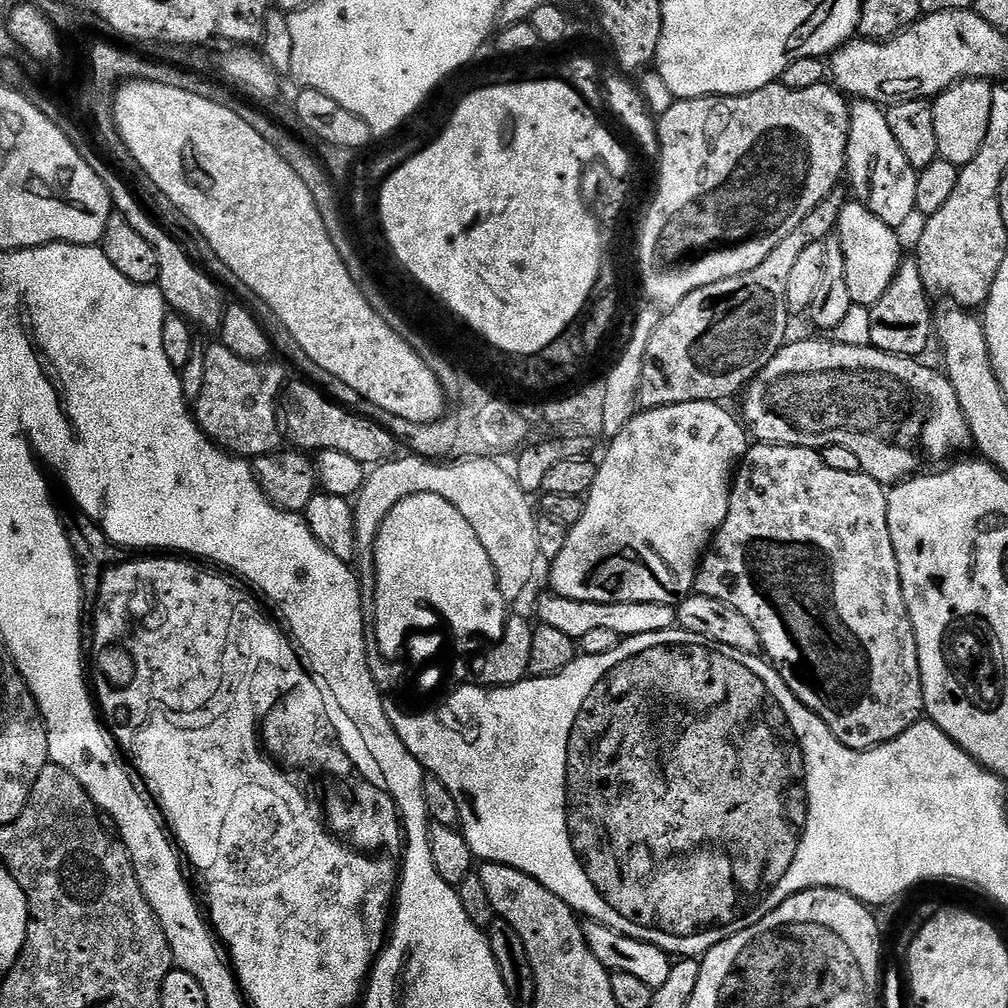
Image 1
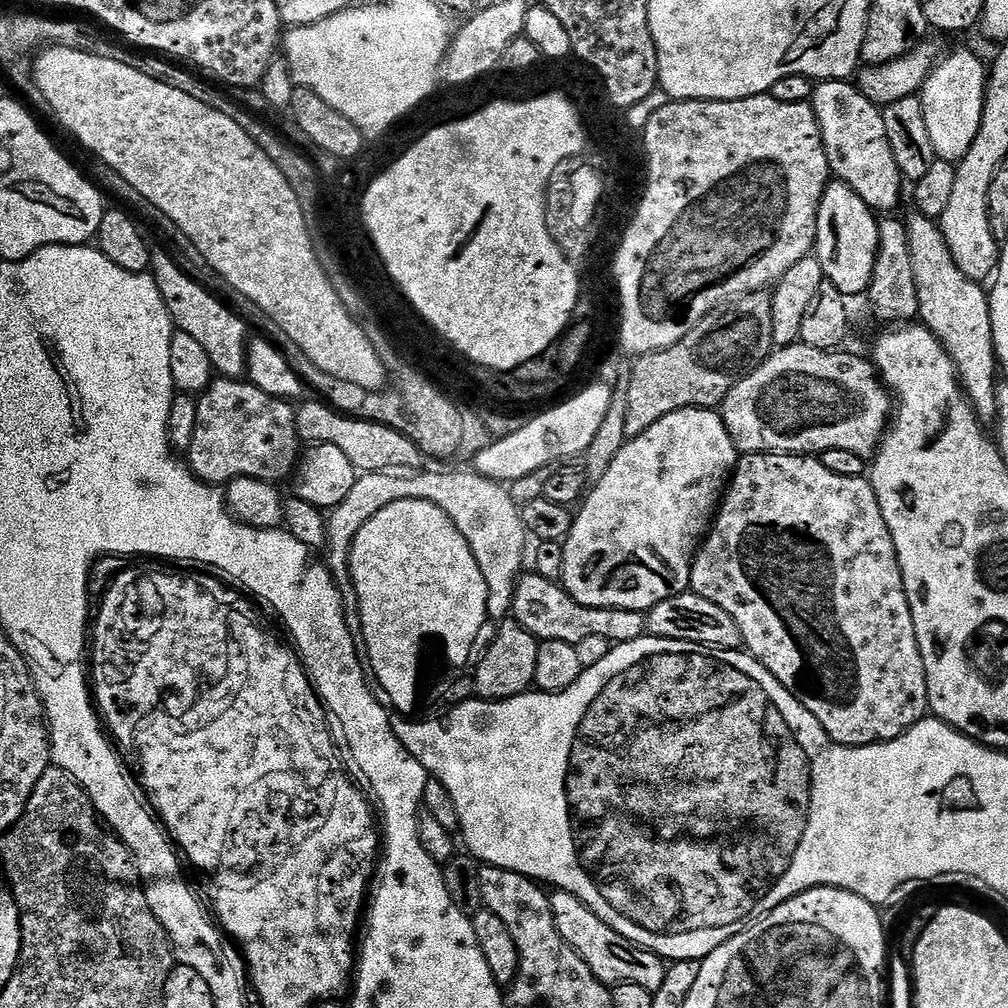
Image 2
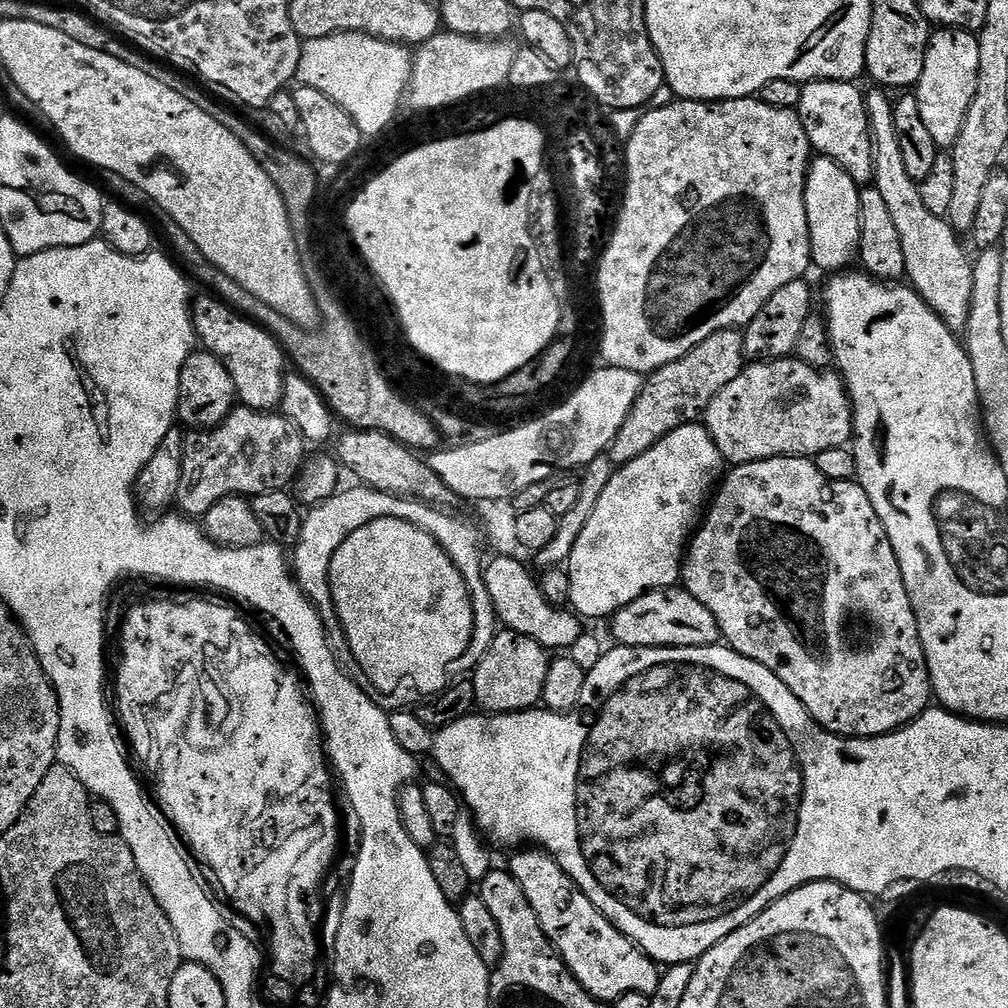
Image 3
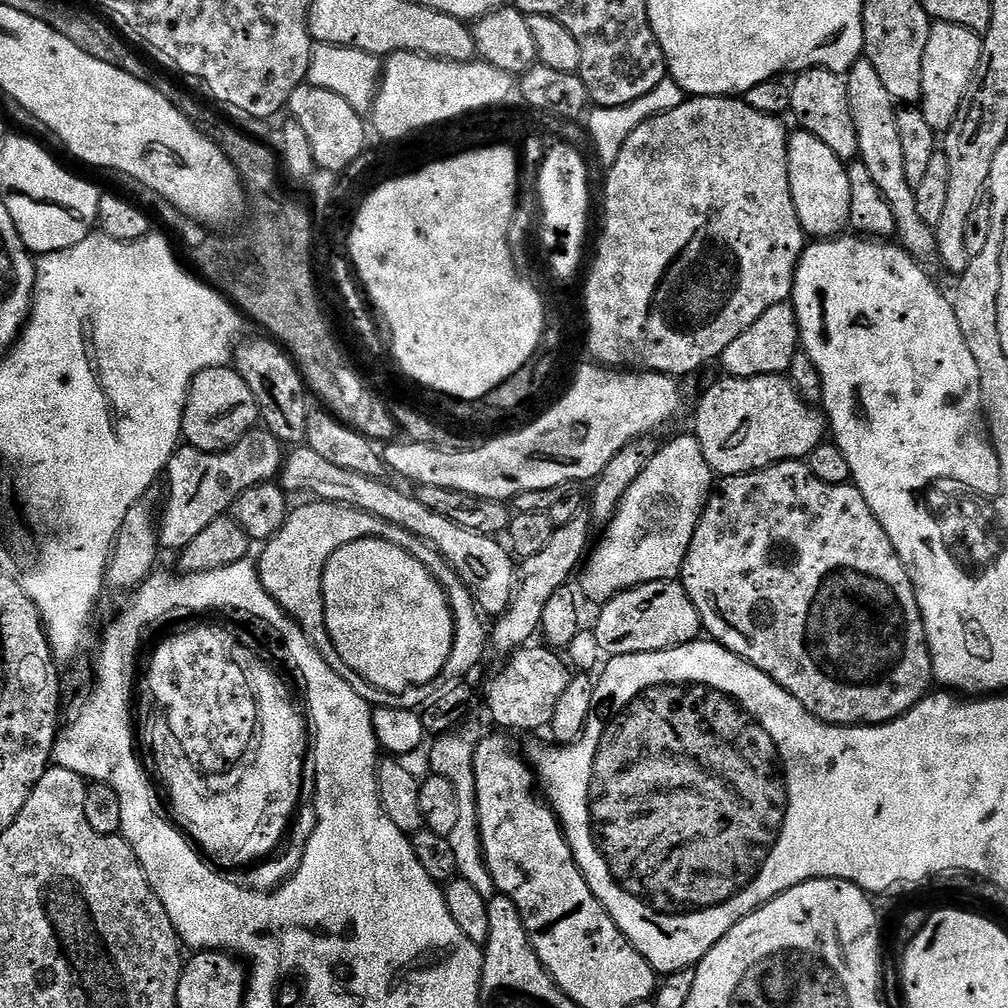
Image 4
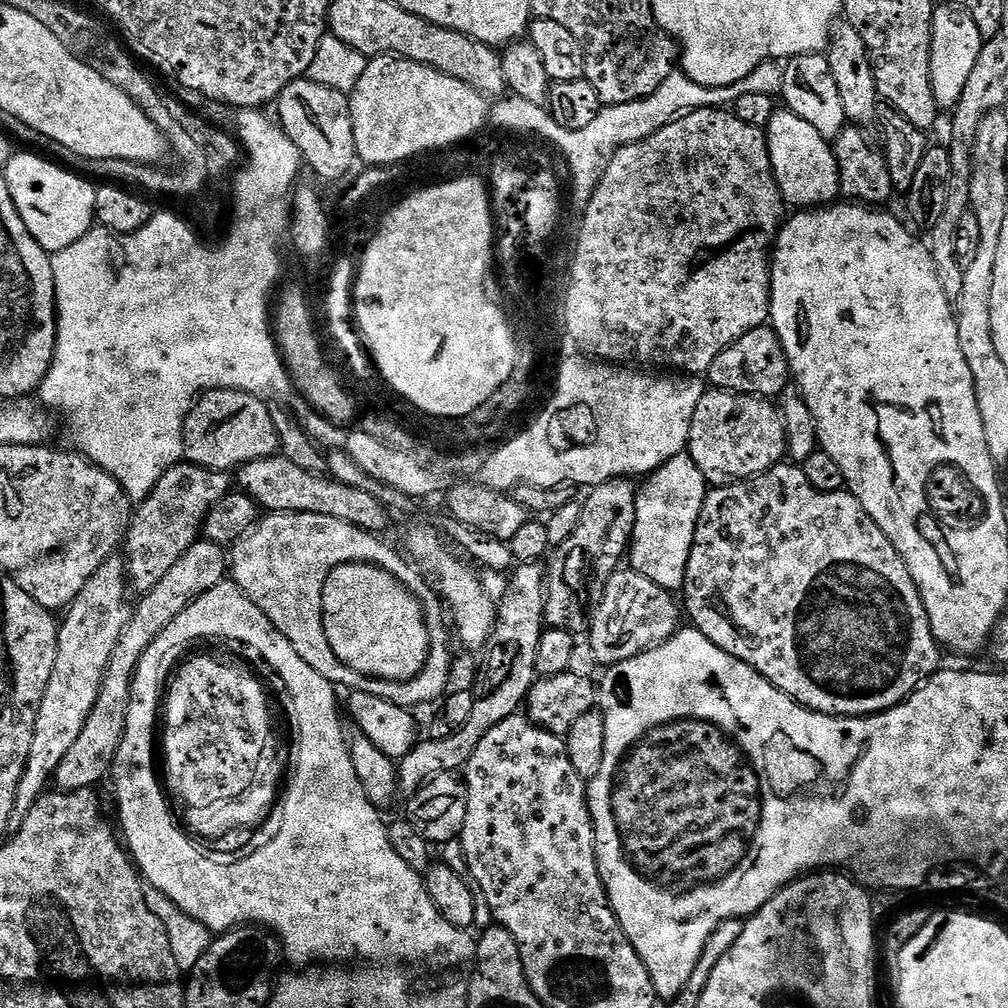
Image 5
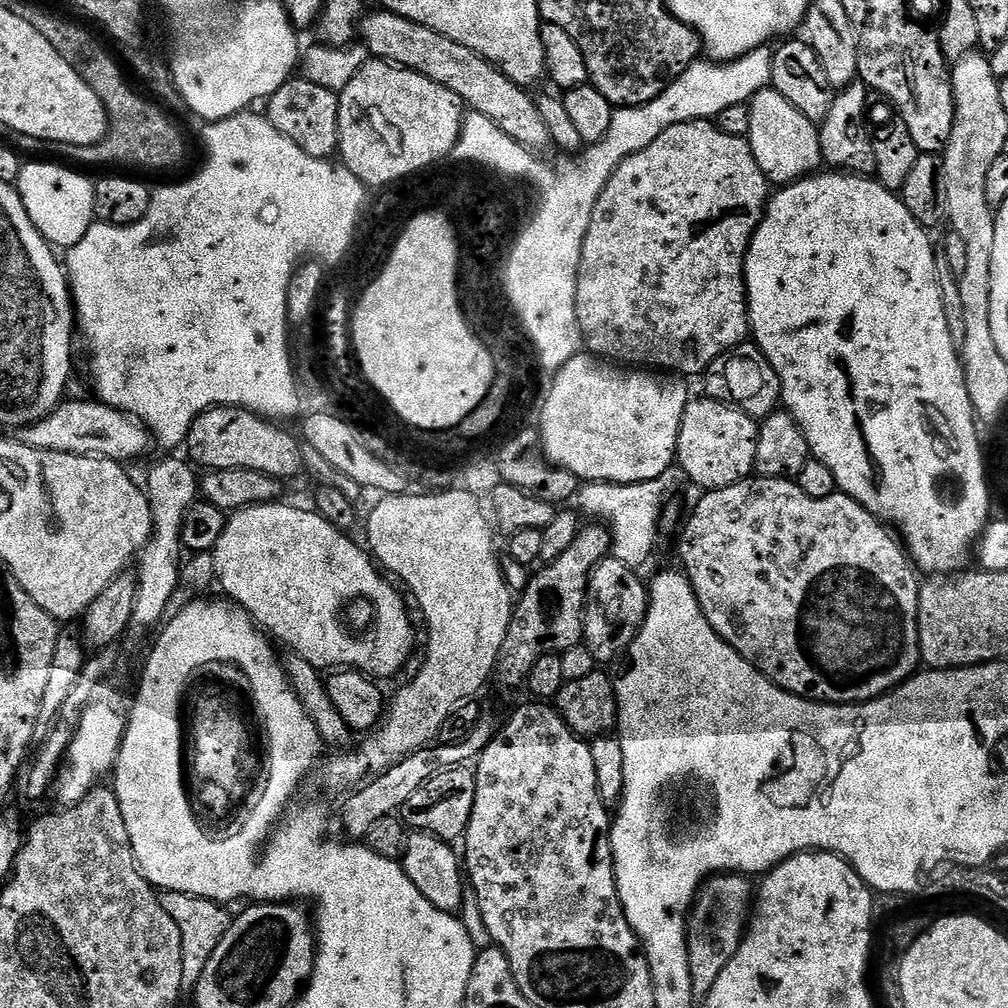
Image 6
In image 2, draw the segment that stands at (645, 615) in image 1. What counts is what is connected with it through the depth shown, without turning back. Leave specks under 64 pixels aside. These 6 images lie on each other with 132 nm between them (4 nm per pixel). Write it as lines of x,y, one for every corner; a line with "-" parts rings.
524,574
517,579
511,615
531,636
536,637
537,641
553,640
577,644
582,642
582,638
606,638
613,645
618,645
637,640
646,632
645,613
582,606
582,602
574,599
557,581
535,574

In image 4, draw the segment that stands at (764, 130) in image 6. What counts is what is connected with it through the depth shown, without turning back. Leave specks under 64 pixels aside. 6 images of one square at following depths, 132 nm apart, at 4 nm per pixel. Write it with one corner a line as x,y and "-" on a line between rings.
796,130
788,137
788,165
790,166
790,194
794,198
794,210
805,237
831,240
849,227
850,178
845,161
824,145
814,134

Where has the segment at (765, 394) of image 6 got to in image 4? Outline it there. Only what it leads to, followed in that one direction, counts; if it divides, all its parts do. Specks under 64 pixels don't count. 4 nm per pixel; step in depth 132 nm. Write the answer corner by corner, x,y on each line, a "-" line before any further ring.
791,303
770,306
746,334
738,334
730,346
720,355
719,367
725,368
728,376
738,378
754,378
755,376
782,376
790,370
790,362
794,362
794,354
801,351
798,318

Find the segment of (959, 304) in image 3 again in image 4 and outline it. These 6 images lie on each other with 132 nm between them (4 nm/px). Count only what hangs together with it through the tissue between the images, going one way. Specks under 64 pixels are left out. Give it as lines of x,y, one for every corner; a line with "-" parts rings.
859,59
844,76
846,82
846,98
850,98
850,115
854,117
854,130
858,130
858,157
859,163
866,166
866,170
874,177
878,190
882,190
882,198
890,202
890,210
894,210
896,219
896,236
900,247
904,248
915,260
928,262
936,256
936,233
933,225
922,222
918,215
918,202
916,201
916,189
910,186
906,178
904,168
902,141
898,134
898,105
896,99
886,91
886,86
880,81
878,70
866,59

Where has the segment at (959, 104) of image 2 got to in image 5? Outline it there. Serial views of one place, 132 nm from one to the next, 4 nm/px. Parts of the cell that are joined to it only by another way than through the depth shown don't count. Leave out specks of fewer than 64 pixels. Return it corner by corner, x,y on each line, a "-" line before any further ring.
937,3
932,9
932,37
930,38
930,82
934,86
934,98
941,110
955,109
962,98
962,90
966,90
966,81
970,79
970,74
974,71
974,66
978,62
978,54
982,54
984,45
984,35
978,30
978,22
965,8
961,8
959,3
952,4

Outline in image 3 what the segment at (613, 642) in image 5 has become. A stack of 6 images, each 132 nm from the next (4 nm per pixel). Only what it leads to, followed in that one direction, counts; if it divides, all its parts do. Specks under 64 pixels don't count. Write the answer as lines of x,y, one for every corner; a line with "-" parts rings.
683,586
659,588
634,598
634,602
615,612
610,623
616,639
613,641
625,648
710,648
722,640
714,614

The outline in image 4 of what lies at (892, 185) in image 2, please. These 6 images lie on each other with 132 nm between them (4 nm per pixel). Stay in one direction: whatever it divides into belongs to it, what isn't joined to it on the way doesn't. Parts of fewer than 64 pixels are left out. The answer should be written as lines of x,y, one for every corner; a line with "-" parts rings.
811,68
808,72
801,72
791,81
792,86
792,110
791,115
796,116
796,120
801,129
814,138
819,138
838,158
845,162
852,162
860,155
858,150
858,130
854,130
854,117
850,115
850,98
846,98
846,82
844,76
839,72
831,72
825,68

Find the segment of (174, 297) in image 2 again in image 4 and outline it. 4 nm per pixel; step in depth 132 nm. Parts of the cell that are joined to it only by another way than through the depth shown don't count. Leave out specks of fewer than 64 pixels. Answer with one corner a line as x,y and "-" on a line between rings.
268,338
263,339
253,344
245,343
235,357
234,367
242,378
246,378
246,386
250,386
254,393
254,402
258,402
260,407
263,427
285,446
303,445
310,415
310,396
306,391
304,377
296,369
292,357
279,344

